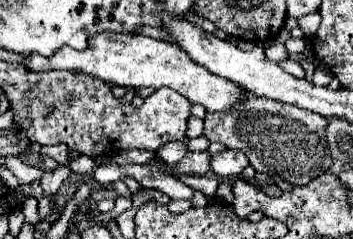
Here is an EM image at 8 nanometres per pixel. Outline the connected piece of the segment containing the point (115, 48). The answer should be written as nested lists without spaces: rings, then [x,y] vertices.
[[[100,32],[88,40],[88,46],[84,50],[72,50],[68,46],[60,48],[54,56],[42,58],[40,54],[28,54],[24,56],[24,66],[32,72],[48,72],[48,70],[72,70],[82,72],[92,78],[98,78],[102,82],[124,86],[124,88],[172,88],[186,96],[190,102],[202,104],[208,112],[228,112],[236,100],[242,96],[242,88],[238,84],[232,84],[230,80],[224,80],[220,76],[214,76],[206,68],[200,68],[198,64],[192,64],[176,44],[166,40],[154,40],[148,36],[136,36],[136,34],[116,34],[116,32]]]

